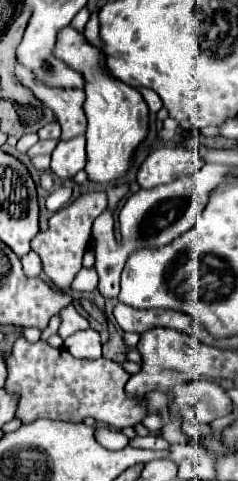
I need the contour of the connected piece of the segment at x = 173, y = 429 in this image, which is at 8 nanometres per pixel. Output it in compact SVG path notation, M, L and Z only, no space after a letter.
M173 419L171 423L167 423L161 431L165 433L163 437L165 437L169 443L189 443L189 441L191 441L191 437L183 433L181 423L179 423L179 421L175 421L175 419Z

